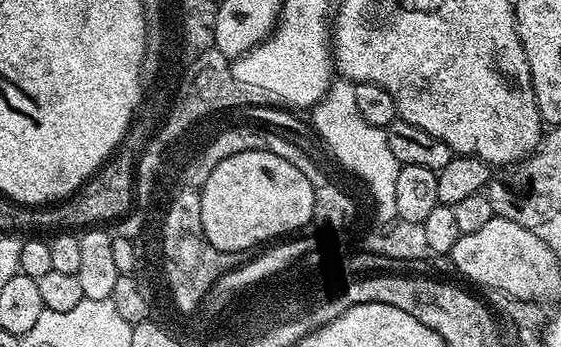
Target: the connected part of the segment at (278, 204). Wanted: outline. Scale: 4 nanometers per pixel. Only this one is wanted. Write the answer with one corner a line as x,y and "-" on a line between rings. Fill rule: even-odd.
251,150
223,158
201,187
205,236
219,250
241,254
244,248
253,248
264,240
273,242
300,233
300,228
313,220
314,185
287,158
279,158
279,154

